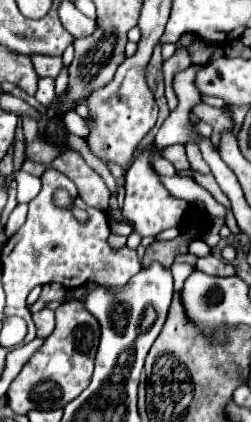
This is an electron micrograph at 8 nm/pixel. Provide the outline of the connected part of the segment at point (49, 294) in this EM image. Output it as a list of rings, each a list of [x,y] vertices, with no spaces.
[[[51,283],[51,285],[45,285],[43,287],[43,293],[41,293],[41,297],[37,299],[37,303],[33,303],[31,307],[29,307],[29,311],[31,313],[35,313],[35,311],[41,311],[49,301],[57,301],[57,299],[63,299],[63,295],[65,295],[65,289],[63,289],[63,285],[57,285],[57,283]]]

